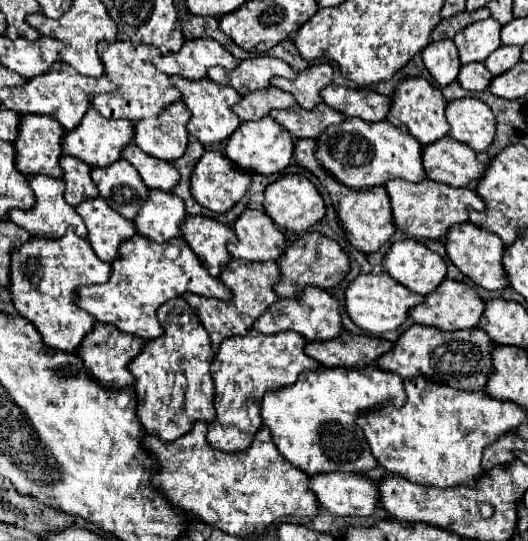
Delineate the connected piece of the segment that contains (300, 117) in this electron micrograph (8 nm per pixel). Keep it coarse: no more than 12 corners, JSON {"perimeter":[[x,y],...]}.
{"perimeter":[[318,104],[304,110],[272,110],[272,118],[294,138],[320,138],[322,130],[346,120]]}

